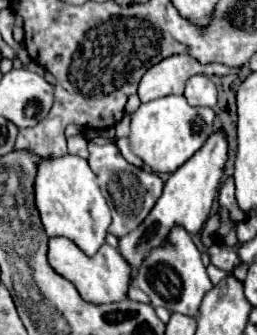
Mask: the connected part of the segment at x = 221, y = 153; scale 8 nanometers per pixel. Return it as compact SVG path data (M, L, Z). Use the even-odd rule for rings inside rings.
M220 129L220 131L212 133L208 137L208 141L182 167L178 167L178 171L174 171L170 175L170 179L164 183L162 197L158 199L158 203L150 211L150 215L144 219L144 223L136 231L128 233L128 237L120 239L118 249L126 257L126 261L132 265L132 269L134 269L132 275L136 275L140 261L144 261L144 253L148 253L148 249L154 249L156 245L164 243L164 237L168 235L168 229L172 229L172 225L184 225L190 235L196 235L202 229L204 221L210 215L214 197L218 193L226 159L228 159L228 139L226 139L224 129Z

